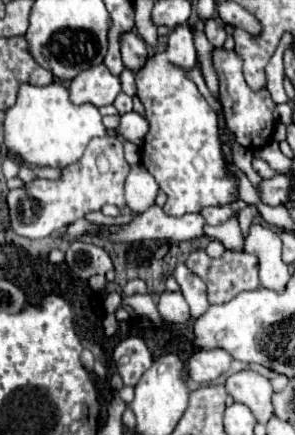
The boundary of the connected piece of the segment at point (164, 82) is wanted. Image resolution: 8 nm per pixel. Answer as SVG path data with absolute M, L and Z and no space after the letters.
M179 25L171 31L167 49L149 57L145 67L135 75L137 95L145 107L149 121L149 133L141 147L141 163L155 177L159 187L167 193L167 203L163 211L173 217L183 217L187 213L199 213L205 207L221 207L239 201L239 175L227 175L227 159L223 159L223 145L219 139L217 113L209 107L205 97L199 93L197 85L185 75L185 69L193 69L197 63L197 53L193 45L193 35L189 25Z

